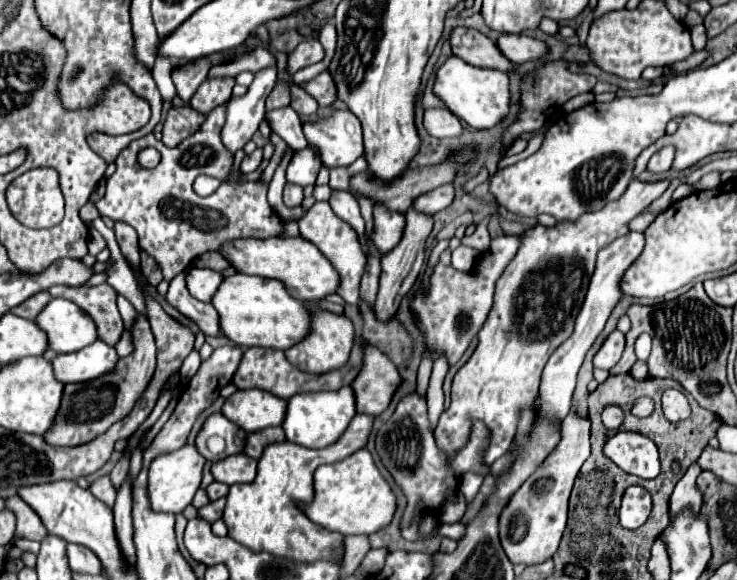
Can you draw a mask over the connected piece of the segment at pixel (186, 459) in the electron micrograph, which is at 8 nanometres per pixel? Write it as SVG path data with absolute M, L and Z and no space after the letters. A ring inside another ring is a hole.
M184 445L176 451L158 455L150 463L150 479L148 479L148 495L150 495L152 509L164 513L180 513L188 503L192 503L192 497L202 481L204 465L206 459L198 453L196 445Z

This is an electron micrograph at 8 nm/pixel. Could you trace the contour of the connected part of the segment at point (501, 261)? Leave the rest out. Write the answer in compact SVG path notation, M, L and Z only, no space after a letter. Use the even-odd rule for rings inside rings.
M502 235L502 237L494 237L492 245L488 251L484 251L476 263L476 267L470 273L462 273L456 271L450 265L438 265L432 273L432 283L430 283L430 293L424 297L422 291L418 291L416 299L412 301L412 309L418 317L418 323L425 336L425 350L432 347L434 359L446 351L448 355L448 363L454 365L462 353L466 351L466 347L470 345L470 341L476 337L476 333L480 331L480 325L484 323L490 307L492 307L492 297L494 297L494 289L496 289L496 281L500 279L500 275L504 273L506 265L512 261L512 257L516 255L518 249L518 237L514 235Z

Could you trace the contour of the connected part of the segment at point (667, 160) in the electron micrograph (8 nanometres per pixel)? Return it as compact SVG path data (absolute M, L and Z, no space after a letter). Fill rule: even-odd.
M664 147L660 149L648 163L648 171L650 173L664 173L670 169L672 165L672 157L674 157L674 149L672 147Z

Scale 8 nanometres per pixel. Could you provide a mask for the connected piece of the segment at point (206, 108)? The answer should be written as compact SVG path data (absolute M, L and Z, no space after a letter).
M232 77L230 79L206 79L198 87L194 97L190 99L190 107L202 115L208 115L214 107L228 103L232 95L232 87L234 87Z

